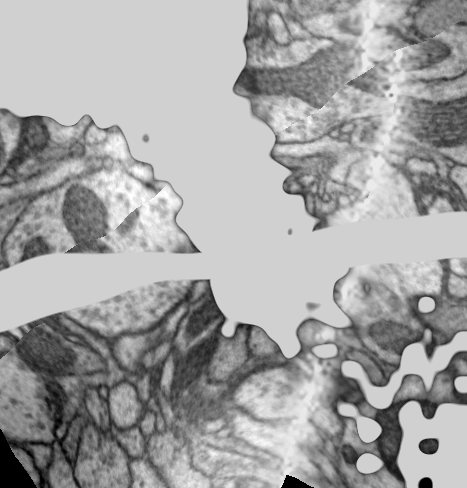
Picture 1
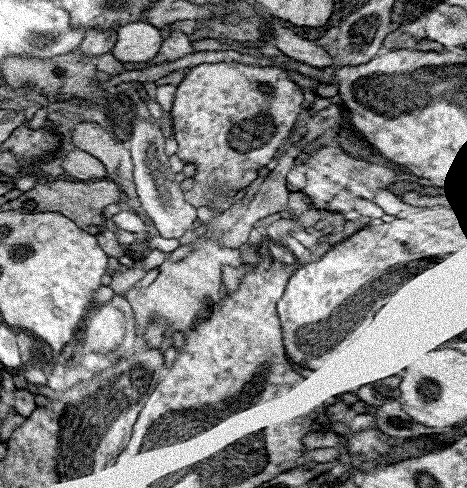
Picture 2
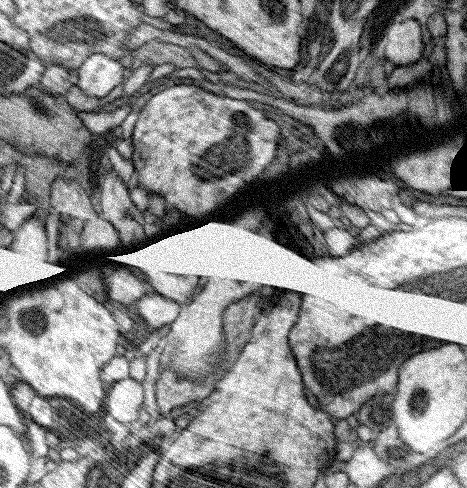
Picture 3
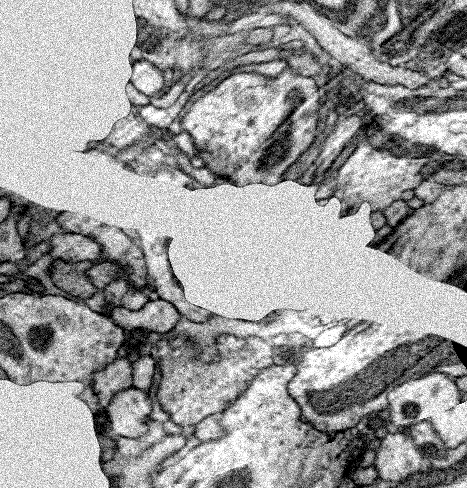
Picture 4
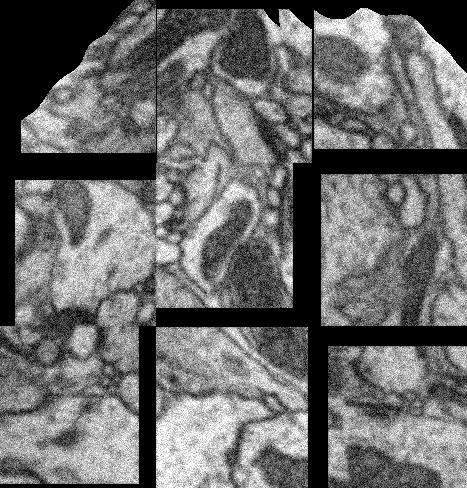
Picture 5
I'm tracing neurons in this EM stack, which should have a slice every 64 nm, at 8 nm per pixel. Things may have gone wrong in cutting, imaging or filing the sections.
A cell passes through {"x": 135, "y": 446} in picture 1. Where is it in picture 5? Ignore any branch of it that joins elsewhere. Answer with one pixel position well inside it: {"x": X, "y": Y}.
{"x": 271, "y": 111}

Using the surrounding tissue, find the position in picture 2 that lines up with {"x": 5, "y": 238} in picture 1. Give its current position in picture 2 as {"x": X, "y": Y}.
{"x": 290, "y": 72}

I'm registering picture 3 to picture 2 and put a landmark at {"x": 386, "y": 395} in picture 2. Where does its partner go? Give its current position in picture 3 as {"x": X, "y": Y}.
{"x": 380, "y": 417}

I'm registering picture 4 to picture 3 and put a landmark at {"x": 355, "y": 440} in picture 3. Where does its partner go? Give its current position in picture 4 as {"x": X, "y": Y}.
{"x": 381, "y": 435}

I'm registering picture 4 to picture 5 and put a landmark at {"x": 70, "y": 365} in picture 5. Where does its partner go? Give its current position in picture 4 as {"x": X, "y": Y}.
{"x": 134, "y": 448}

